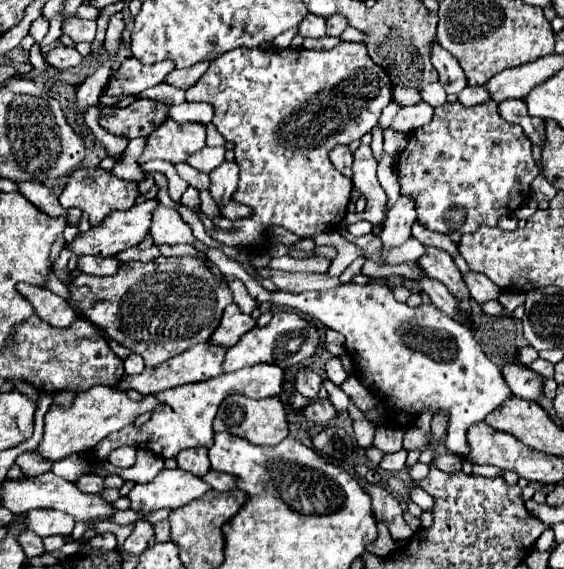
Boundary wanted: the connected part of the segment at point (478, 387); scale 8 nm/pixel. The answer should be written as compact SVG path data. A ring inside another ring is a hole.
M208 247L206 257L220 267L222 275L240 279L254 301L302 311L324 327L342 333L346 337L346 353L354 363L360 383L380 401L380 407L388 415L396 417L400 425L408 425L414 415L422 413L422 409L430 409L432 413L446 409L450 413L446 447L462 459L468 455L468 425L484 421L488 413L498 409L504 399L512 395L508 385L504 385L500 369L484 355L472 331L460 325L460 321L444 315L432 303L408 307L406 303L396 301L388 285L380 281L366 285L348 281L334 289L306 291L298 295L284 291L270 293L248 275L240 263L226 257L220 249Z

